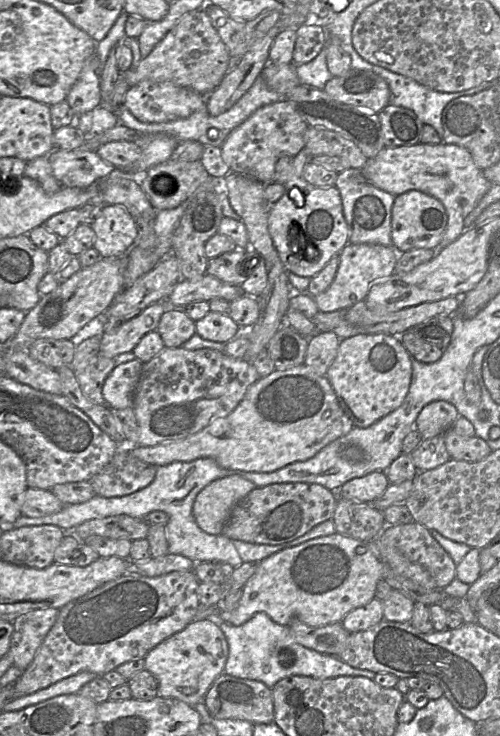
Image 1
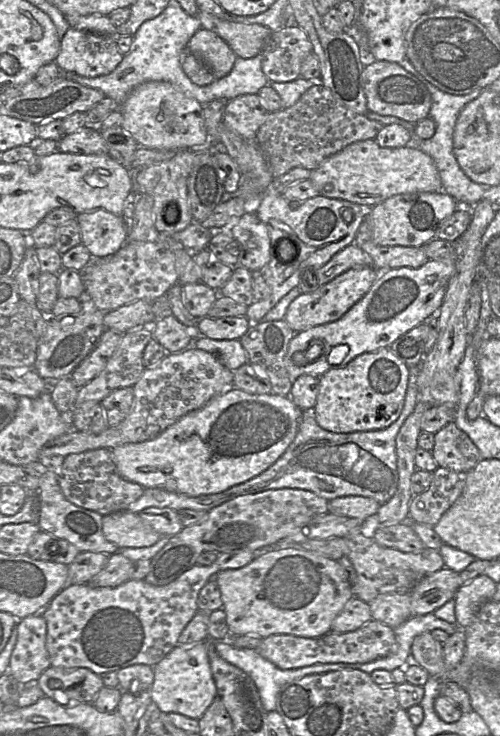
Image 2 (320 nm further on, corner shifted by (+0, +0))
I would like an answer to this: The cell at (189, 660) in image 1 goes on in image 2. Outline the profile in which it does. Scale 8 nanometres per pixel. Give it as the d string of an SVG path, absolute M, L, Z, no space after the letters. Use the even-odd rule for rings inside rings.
M207 641L176 645L153 667L154 681L150 687L153 703L164 713L178 713L199 720L217 697L212 676Z

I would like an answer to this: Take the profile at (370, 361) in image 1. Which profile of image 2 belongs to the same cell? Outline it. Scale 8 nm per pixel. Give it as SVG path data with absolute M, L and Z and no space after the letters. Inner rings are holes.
M389 347L365 352L342 367L332 367L319 377L312 414L319 426L334 433L379 430L390 426L404 406L410 369Z

